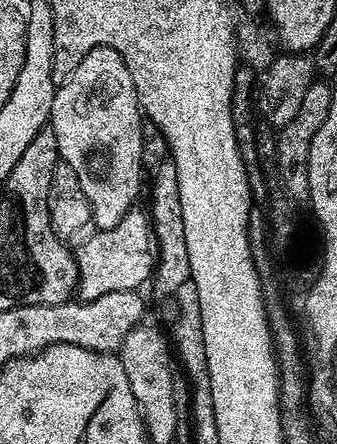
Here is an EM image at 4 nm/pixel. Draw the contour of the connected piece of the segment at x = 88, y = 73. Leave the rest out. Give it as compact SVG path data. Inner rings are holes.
M98 46L92 52L88 52L88 56L84 56L84 60L80 60L80 64L76 64L76 68L68 75L65 82L61 83L55 89L54 99L52 100L52 108L50 109L49 129L56 132L56 144L58 145L58 157L61 161L66 162L69 167L76 172L76 180L78 181L78 189L82 197L88 200L90 205L90 216L93 225L98 230L108 230L116 228L116 224L120 224L120 220L135 205L134 197L138 194L138 189L143 189L144 178L142 182L142 122L144 126L144 115L142 107L138 104L136 96L136 88L132 84L132 76L128 72L128 68L124 64L124 60L120 56L120 52L116 52L111 46Z

